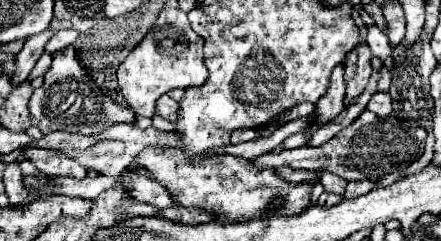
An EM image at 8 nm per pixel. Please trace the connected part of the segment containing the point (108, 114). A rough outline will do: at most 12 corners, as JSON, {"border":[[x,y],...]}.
{"border":[[74,47],[54,53],[30,97],[32,125],[98,133],[132,123],[86,75]]}

